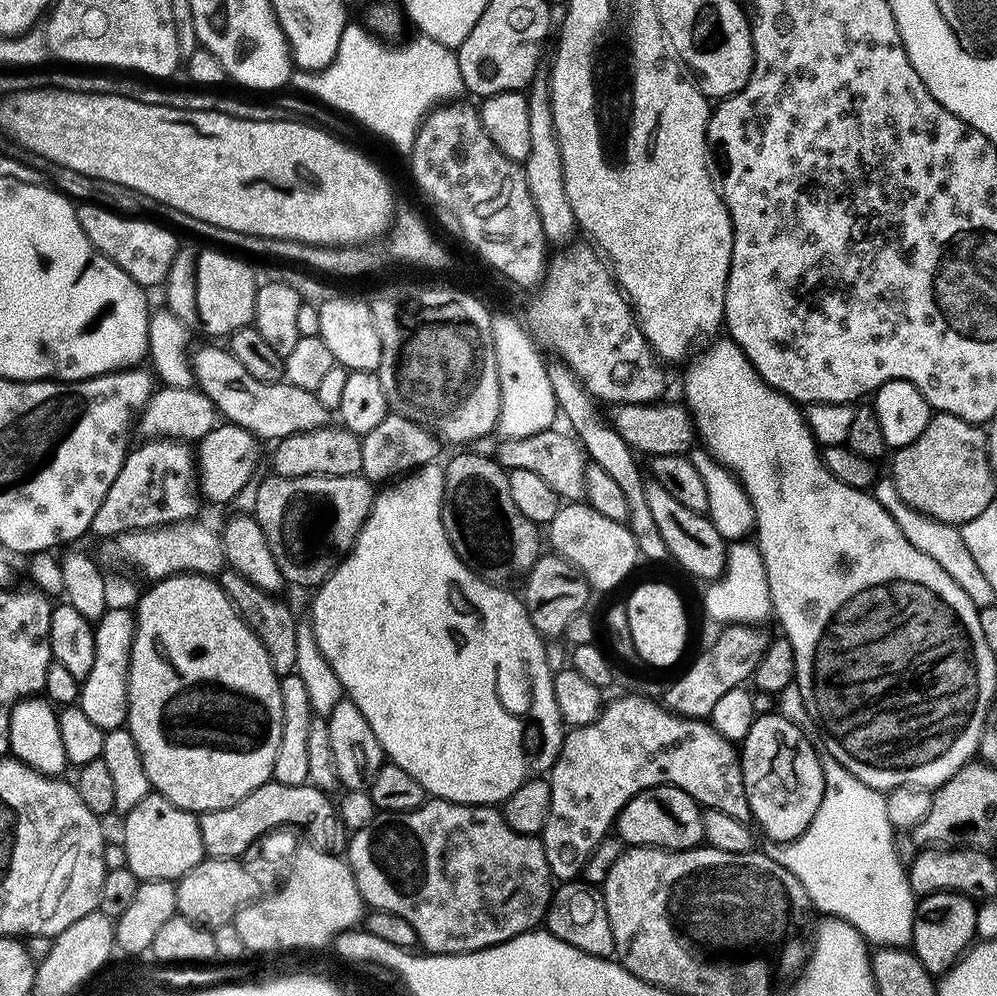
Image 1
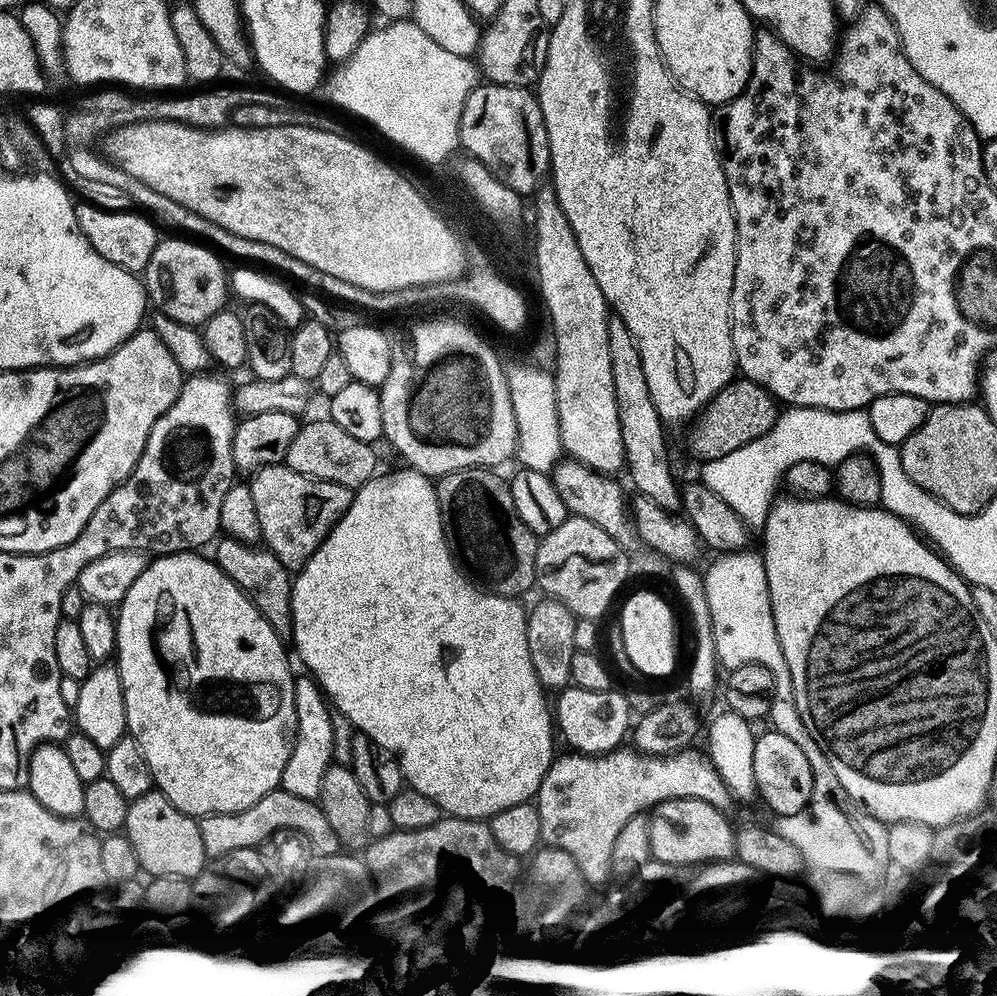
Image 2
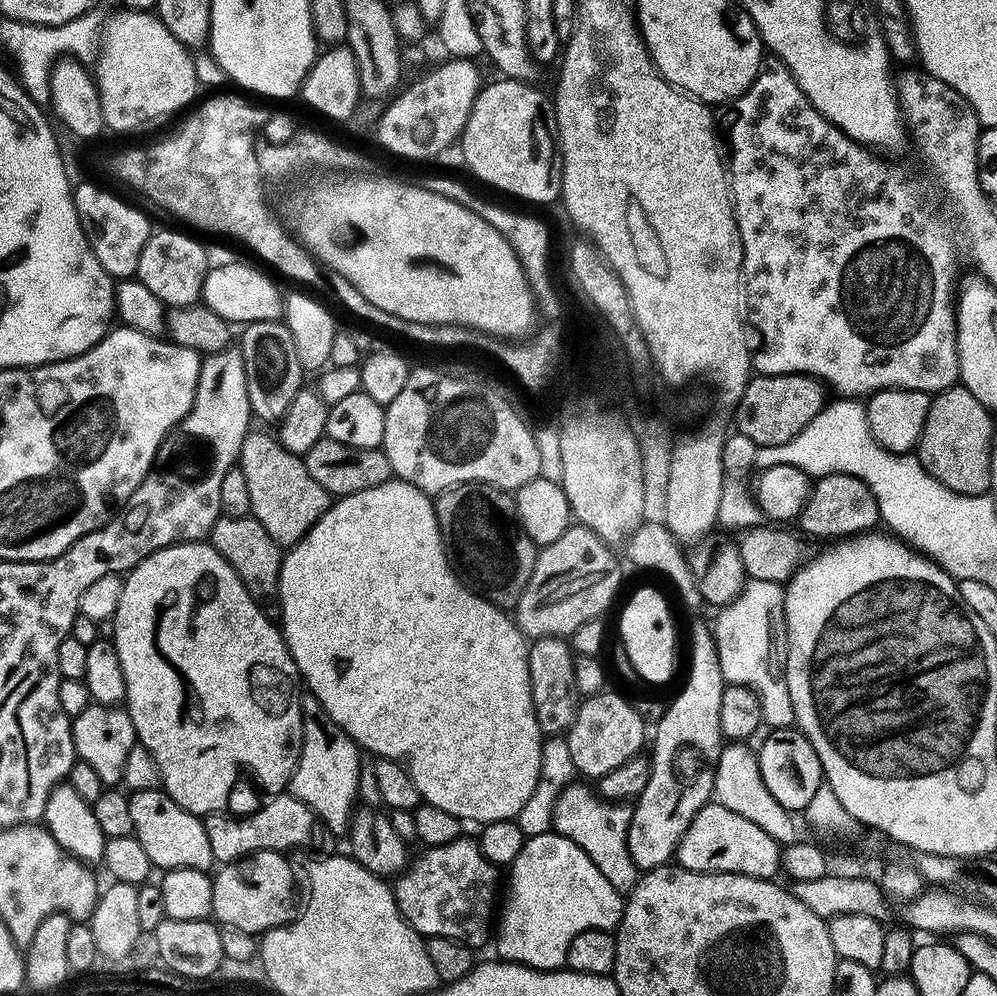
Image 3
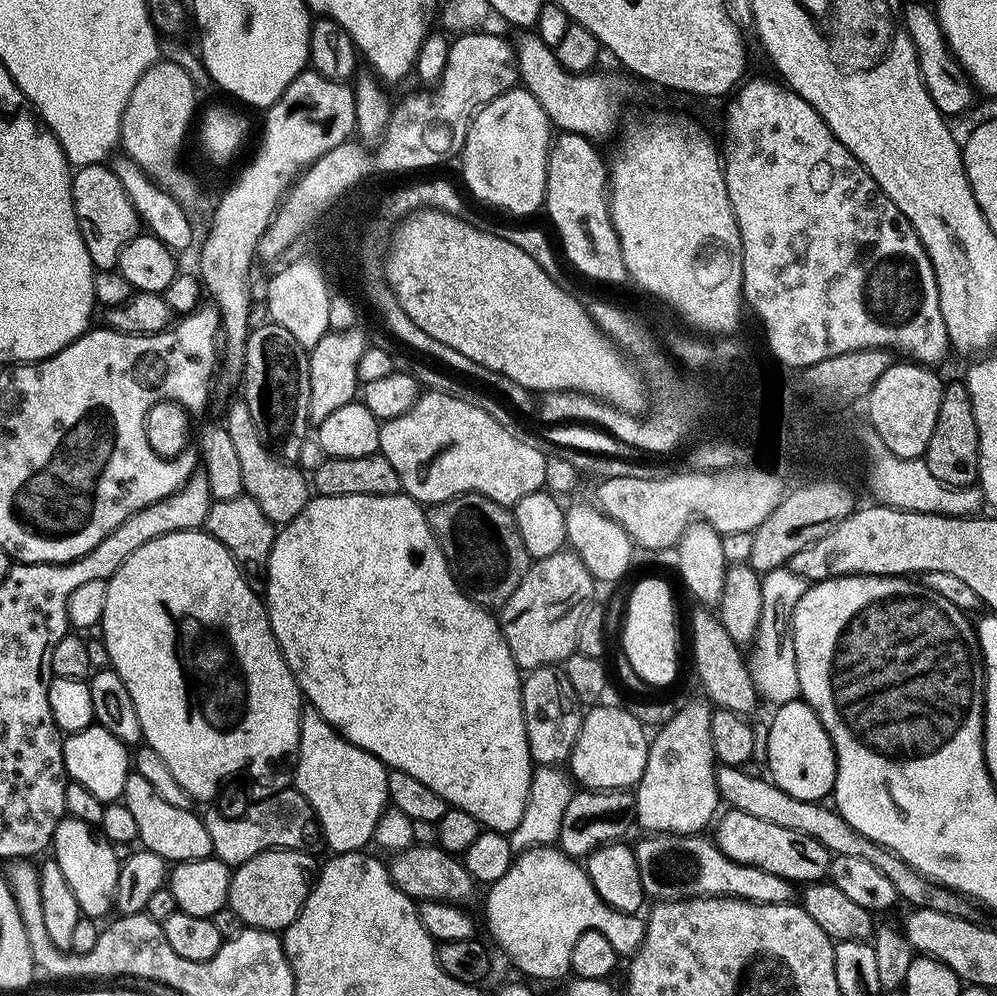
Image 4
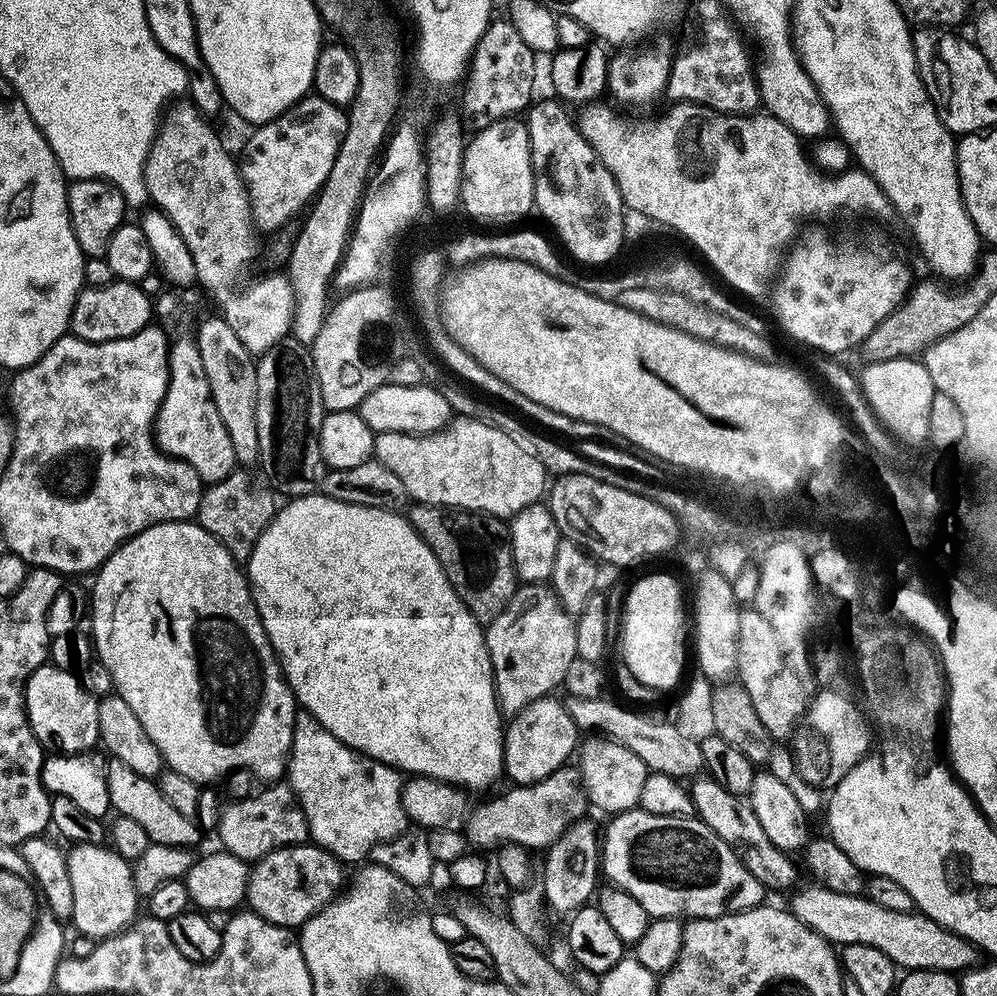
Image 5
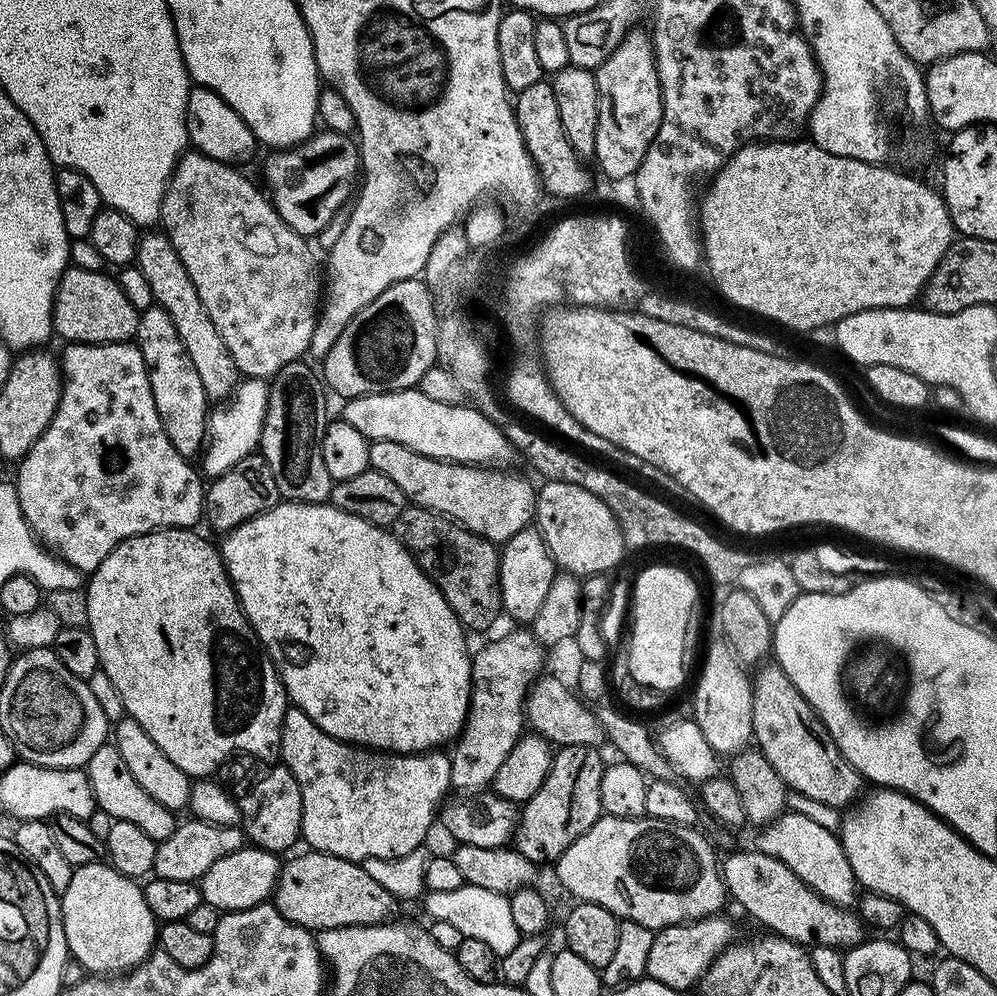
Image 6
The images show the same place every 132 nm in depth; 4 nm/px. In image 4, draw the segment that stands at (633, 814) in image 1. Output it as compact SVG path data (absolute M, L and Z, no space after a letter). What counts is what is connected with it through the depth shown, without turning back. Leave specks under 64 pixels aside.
M728 808L725 813L715 825L714 839L726 858L770 870L770 874L778 874L800 886L823 881L828 876L833 855L818 842L818 838L798 834L798 830L786 830L786 826L774 826L774 822L762 822L762 818L754 818L754 814L746 814L737 808Z

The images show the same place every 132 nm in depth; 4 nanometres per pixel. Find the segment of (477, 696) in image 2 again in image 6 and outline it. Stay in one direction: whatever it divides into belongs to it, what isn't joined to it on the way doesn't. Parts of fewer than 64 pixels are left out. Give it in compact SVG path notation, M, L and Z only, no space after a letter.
M281 502L270 510L242 522L232 532L223 533L218 547L228 571L228 577L240 600L240 609L246 614L256 631L256 637L268 657L276 663L276 671L284 683L289 701L316 723L326 734L346 744L363 746L368 750L387 750L392 754L419 754L448 746L459 737L468 721L472 690L472 656L464 641L466 629L450 610L440 587L418 566L408 553L407 546L387 527L371 524L354 514L338 510L330 502L322 504L298 504Z

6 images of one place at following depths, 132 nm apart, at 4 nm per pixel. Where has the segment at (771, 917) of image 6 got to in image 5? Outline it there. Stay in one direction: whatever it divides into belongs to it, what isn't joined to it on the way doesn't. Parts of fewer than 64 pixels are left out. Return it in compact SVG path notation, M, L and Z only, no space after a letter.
M823 886L815 887L802 889L793 898L790 911L802 923L810 926L810 930L817 932L833 946L874 946L874 950L882 950L886 958L893 960L897 969L913 972L938 970L960 974L977 963L978 949L969 940L964 940L958 934L938 926L938 922L934 922L918 910L886 910L886 906L878 906L878 902L869 900L864 894L851 896L838 894Z

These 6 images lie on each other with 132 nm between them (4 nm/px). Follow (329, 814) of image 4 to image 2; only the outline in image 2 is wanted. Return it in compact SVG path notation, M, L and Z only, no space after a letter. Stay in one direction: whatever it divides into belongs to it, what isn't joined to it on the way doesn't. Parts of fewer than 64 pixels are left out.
M311 675L296 676L294 686L294 714L296 715L296 740L290 750L290 758L286 762L286 770L282 770L280 788L290 794L298 794L298 798L319 801L323 775L333 763L332 747L334 746L334 729L332 729L332 713L320 685Z

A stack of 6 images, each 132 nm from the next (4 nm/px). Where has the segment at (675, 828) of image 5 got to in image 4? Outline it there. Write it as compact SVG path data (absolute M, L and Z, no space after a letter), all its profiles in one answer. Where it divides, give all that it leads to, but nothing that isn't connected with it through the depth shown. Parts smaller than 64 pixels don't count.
M648 834L634 844L636 865L640 881L644 887L645 897L661 900L686 900L690 896L732 896L736 900L749 900L755 904L790 904L797 899L798 888L795 883L778 874L770 874L770 870L762 870L758 866L746 866L742 862L734 862L722 854L715 839L707 835L669 836L667 834Z

